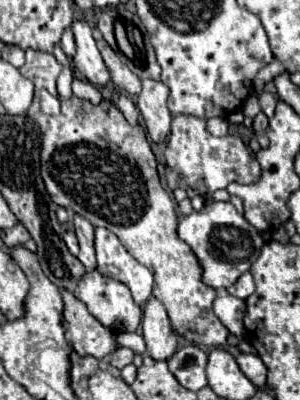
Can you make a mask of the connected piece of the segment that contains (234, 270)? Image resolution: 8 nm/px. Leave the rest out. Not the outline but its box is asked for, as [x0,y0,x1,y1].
[177,202,265,288]

